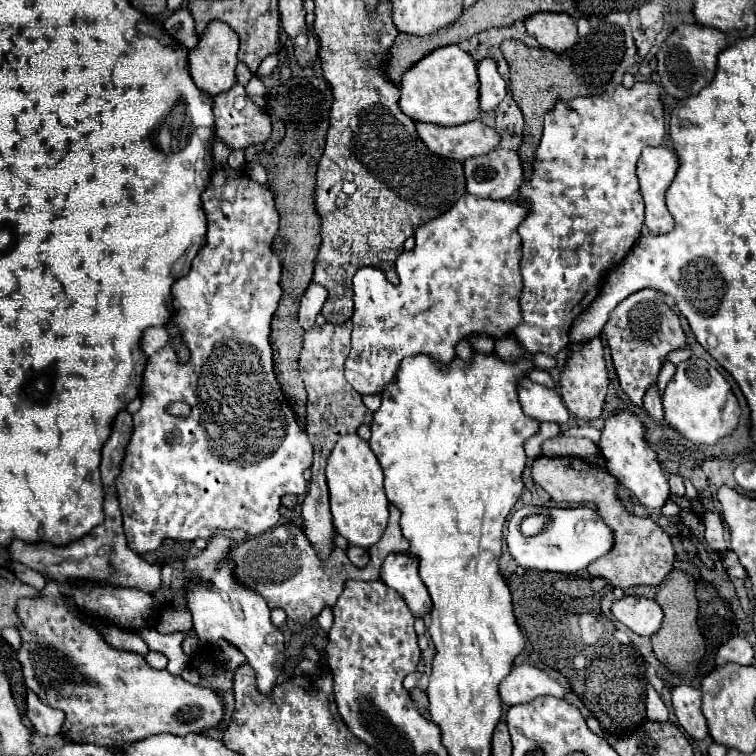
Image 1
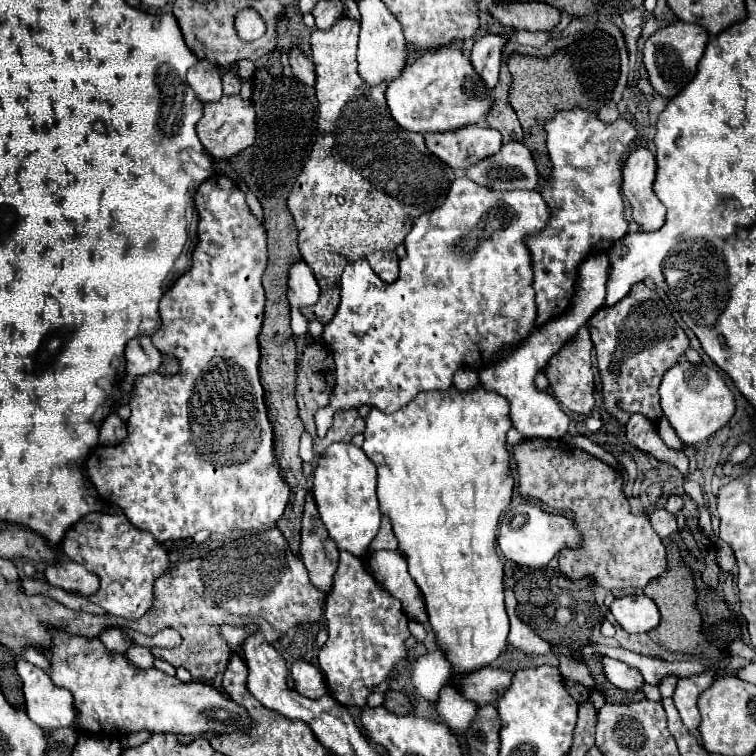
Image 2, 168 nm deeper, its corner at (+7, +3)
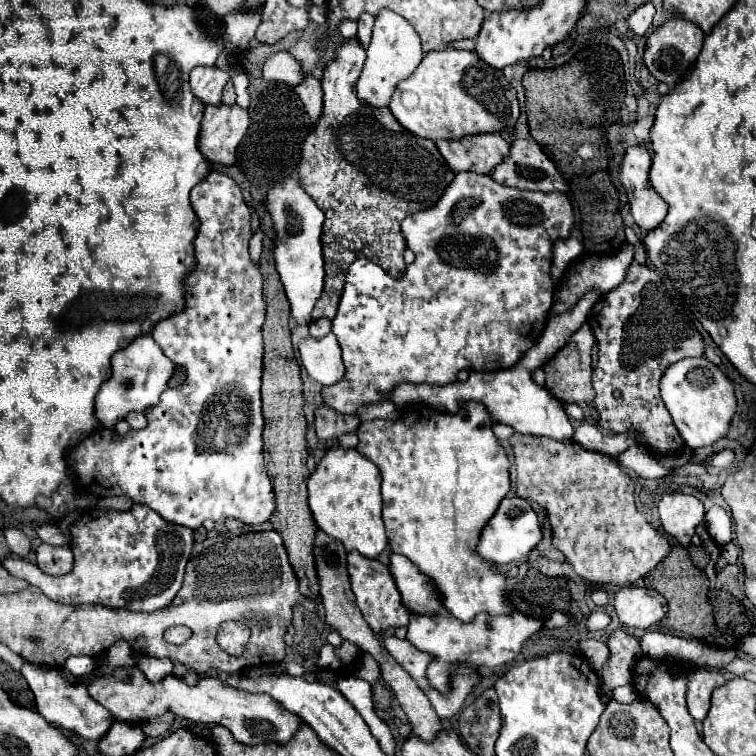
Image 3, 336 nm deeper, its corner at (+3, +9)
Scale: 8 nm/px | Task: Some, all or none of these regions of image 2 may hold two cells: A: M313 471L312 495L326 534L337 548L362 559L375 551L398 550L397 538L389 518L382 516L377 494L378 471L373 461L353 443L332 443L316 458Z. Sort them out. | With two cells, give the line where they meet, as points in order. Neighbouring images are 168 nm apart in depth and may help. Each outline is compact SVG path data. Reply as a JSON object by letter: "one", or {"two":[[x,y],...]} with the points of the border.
{"A":{"two":[[382,516],[378,530],[368,546],[369,552]]}}

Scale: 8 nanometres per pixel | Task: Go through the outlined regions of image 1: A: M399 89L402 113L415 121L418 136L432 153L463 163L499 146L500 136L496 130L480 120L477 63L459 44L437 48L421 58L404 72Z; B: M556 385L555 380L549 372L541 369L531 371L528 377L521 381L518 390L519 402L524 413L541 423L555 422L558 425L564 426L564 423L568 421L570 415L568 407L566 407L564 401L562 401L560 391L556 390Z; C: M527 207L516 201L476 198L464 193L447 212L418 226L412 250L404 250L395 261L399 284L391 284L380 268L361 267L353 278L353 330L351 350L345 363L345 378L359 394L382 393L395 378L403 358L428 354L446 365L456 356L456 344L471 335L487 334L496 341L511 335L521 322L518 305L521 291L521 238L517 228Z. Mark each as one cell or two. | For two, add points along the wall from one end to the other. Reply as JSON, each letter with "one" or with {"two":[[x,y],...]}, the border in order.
{"A":{"two":[[479,119],[466,121],[458,125],[437,125],[429,121],[415,121]]},"B":{"two":[[528,378],[542,384],[555,388]]},"C":"one"}

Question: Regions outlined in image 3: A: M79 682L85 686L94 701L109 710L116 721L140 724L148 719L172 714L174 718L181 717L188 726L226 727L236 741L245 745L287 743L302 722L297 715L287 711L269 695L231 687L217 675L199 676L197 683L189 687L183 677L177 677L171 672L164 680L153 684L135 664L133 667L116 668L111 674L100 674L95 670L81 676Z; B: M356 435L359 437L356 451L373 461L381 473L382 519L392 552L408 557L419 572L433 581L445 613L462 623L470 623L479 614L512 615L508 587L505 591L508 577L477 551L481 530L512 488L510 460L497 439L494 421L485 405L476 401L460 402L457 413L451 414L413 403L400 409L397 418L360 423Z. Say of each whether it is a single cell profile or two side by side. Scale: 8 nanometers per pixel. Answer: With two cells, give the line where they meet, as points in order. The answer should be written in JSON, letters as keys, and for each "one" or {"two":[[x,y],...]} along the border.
{"A":"one","B":"one"}

